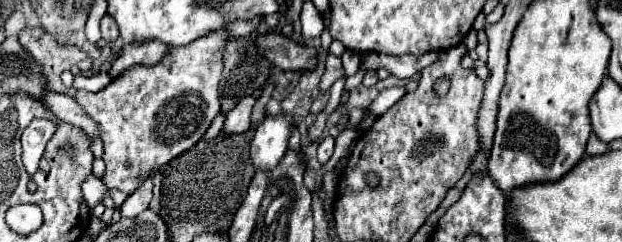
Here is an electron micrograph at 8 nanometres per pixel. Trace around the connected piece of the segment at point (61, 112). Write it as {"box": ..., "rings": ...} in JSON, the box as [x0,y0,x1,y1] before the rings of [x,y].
{"box":[43,92,99,138],"rings":[[[47,92],[43,96],[43,104],[63,122],[79,126],[85,134],[89,134],[91,138],[99,138],[99,126],[95,126],[95,122],[91,122],[91,118],[87,118],[87,114],[83,114],[83,110],[79,110],[79,104],[75,104],[73,98],[65,96],[65,94],[55,94],[55,92]]]}

